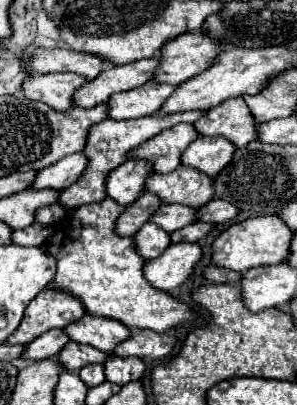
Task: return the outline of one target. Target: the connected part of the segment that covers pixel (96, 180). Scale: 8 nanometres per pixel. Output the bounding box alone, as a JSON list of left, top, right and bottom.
[59,112,205,208]

